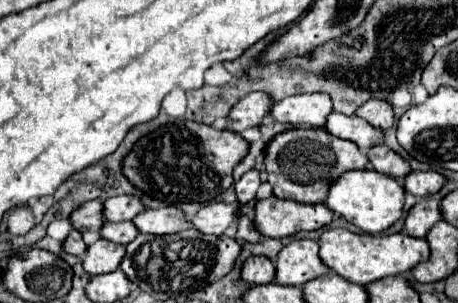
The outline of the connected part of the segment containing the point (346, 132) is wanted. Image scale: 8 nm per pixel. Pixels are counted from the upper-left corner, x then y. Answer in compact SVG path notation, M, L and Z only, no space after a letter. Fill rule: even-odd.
M333 112L327 118L325 130L331 132L333 136L337 136L337 138L357 142L361 152L367 152L371 146L381 144L383 136L385 136L383 130L373 128L371 124L367 124L367 120L363 120L359 116L343 116L339 112Z

